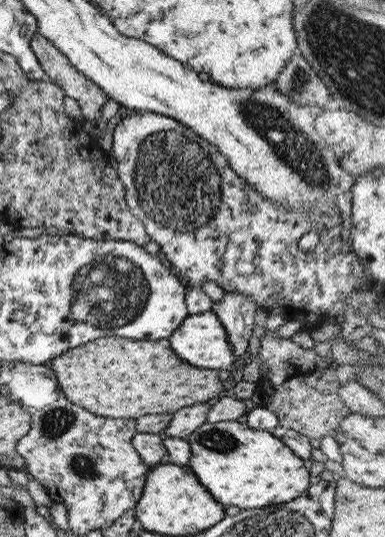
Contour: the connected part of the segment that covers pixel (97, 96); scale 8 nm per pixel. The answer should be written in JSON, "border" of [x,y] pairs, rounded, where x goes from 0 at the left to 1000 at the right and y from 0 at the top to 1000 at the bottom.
{"border":[[[88,60],[75,78],[117,147],[151,160],[171,181],[203,192],[221,225],[252,225],[260,199],[281,184],[278,177],[218,140],[184,125],[171,106],[135,84],[104,60]]]}

